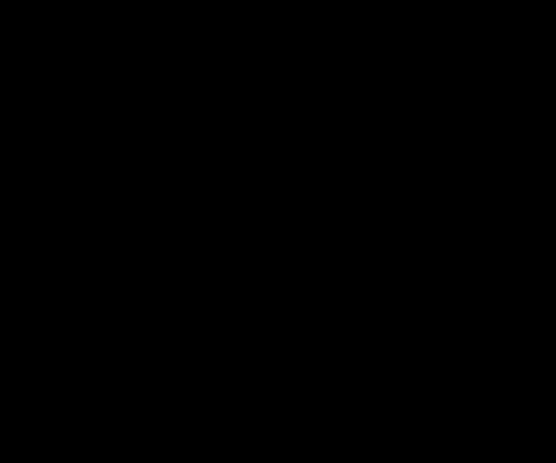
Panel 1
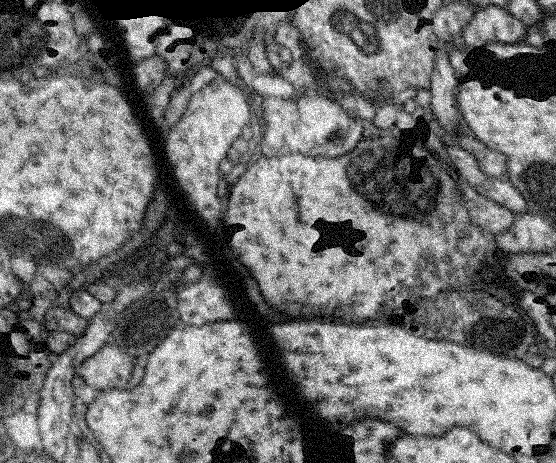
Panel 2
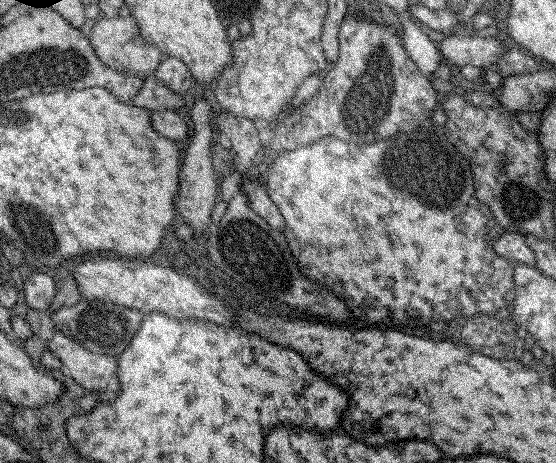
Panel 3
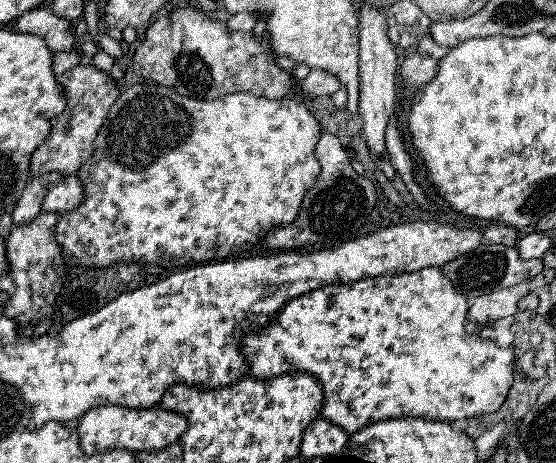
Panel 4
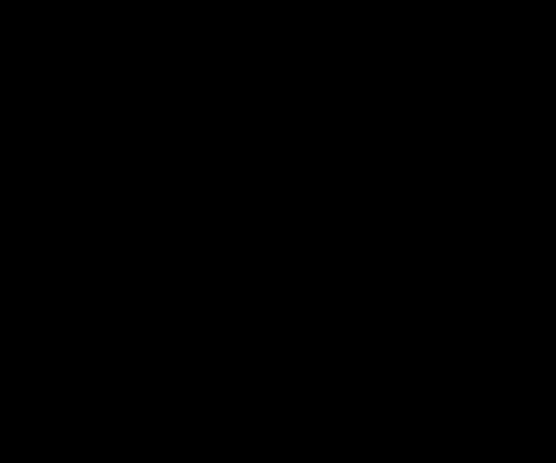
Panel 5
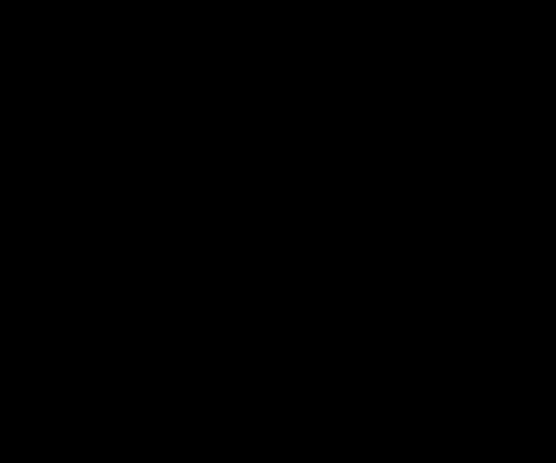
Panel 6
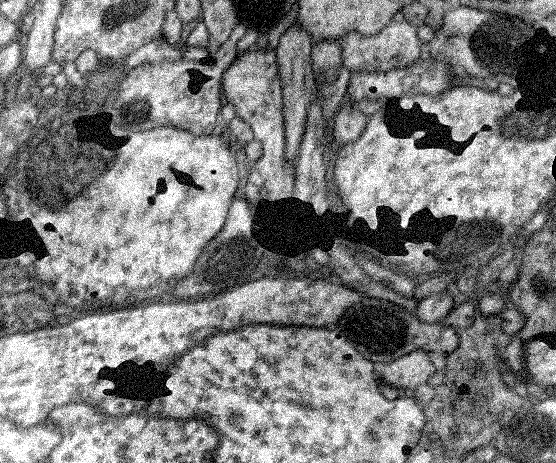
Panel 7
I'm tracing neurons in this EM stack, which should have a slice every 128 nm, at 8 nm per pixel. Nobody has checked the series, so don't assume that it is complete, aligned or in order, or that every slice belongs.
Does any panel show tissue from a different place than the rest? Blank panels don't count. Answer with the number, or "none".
none

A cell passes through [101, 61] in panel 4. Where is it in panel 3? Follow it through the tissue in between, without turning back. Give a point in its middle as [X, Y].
[485, 100]

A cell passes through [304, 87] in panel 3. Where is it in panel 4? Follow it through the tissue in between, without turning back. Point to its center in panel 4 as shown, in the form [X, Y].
[241, 22]

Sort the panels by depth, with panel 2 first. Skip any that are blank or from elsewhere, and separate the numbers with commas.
2, 7, 4, 3

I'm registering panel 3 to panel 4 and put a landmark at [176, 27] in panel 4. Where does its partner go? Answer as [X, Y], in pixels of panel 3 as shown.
[370, 69]

